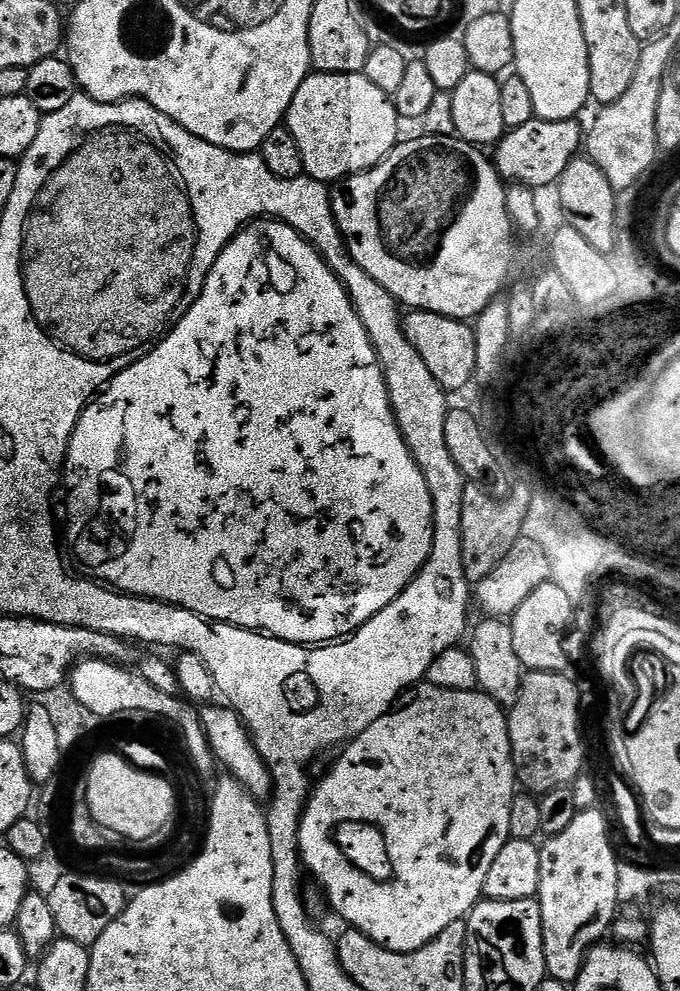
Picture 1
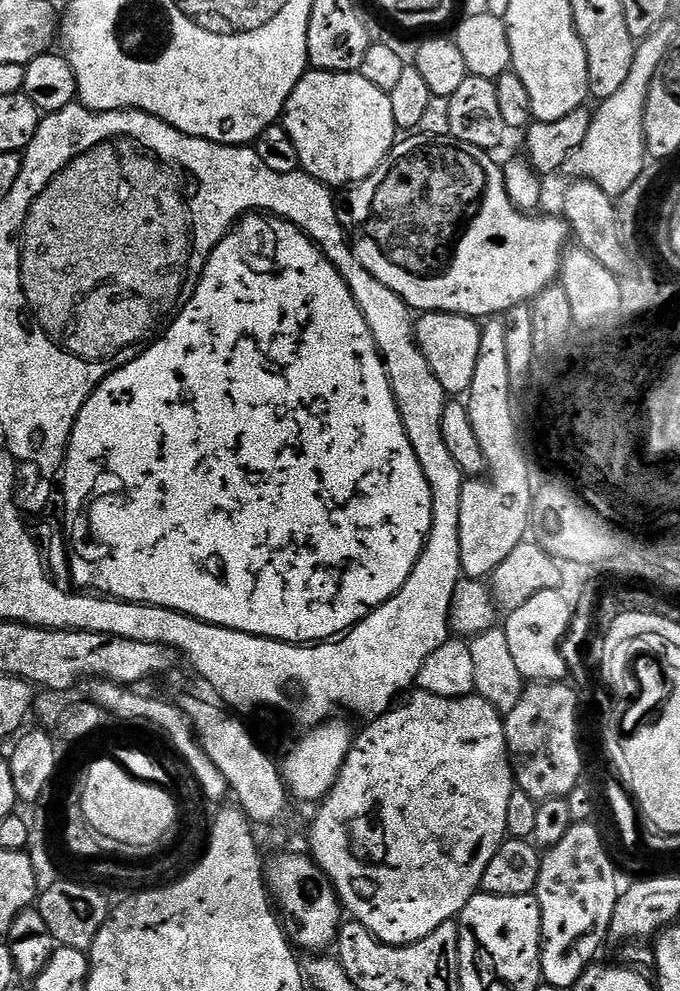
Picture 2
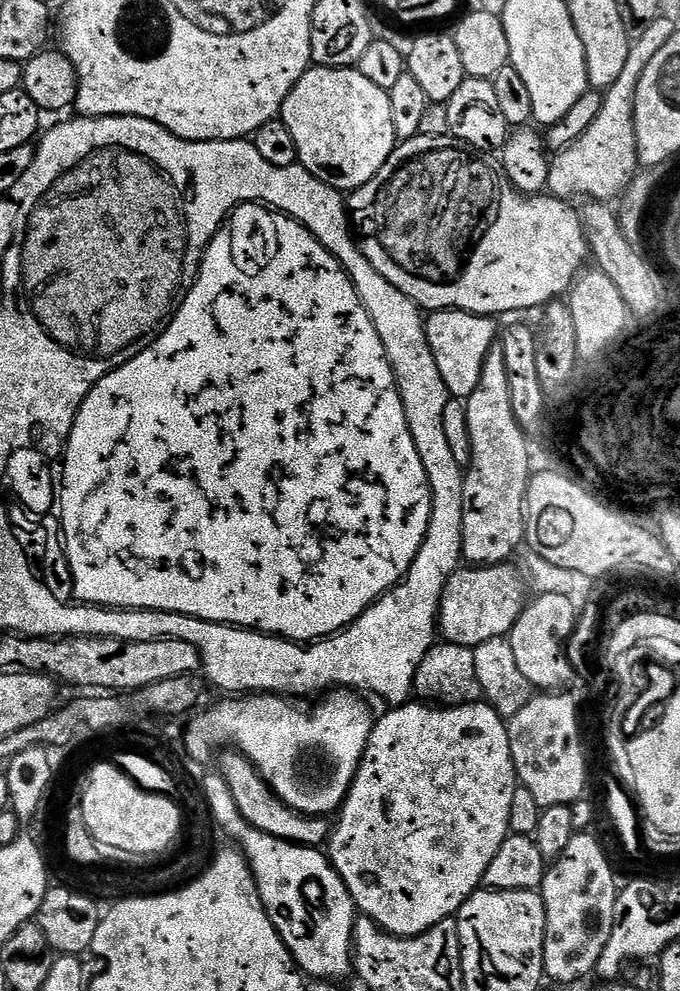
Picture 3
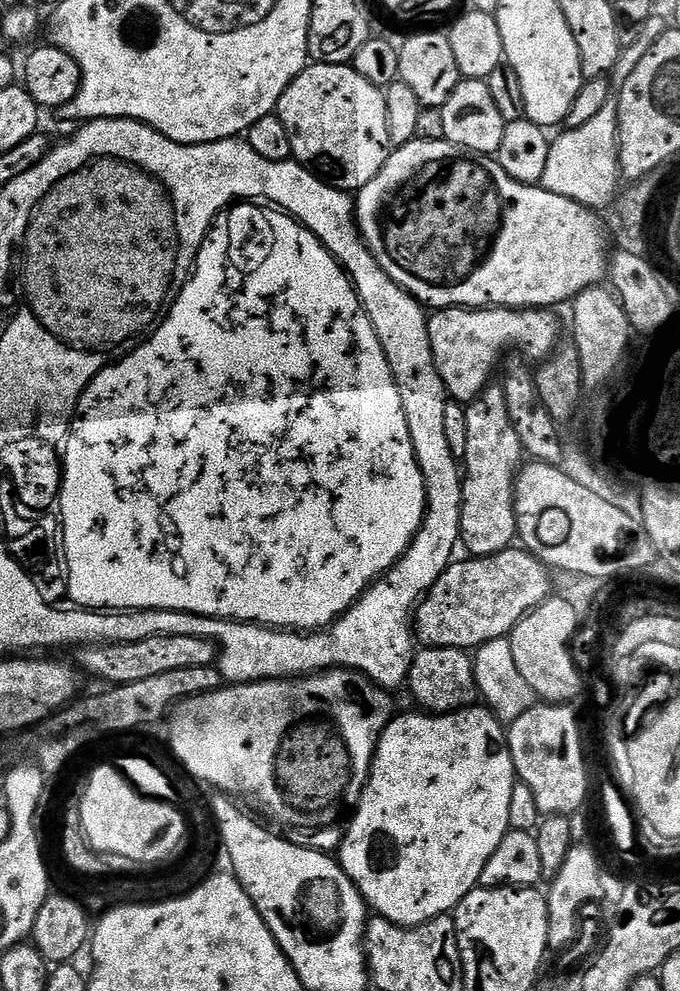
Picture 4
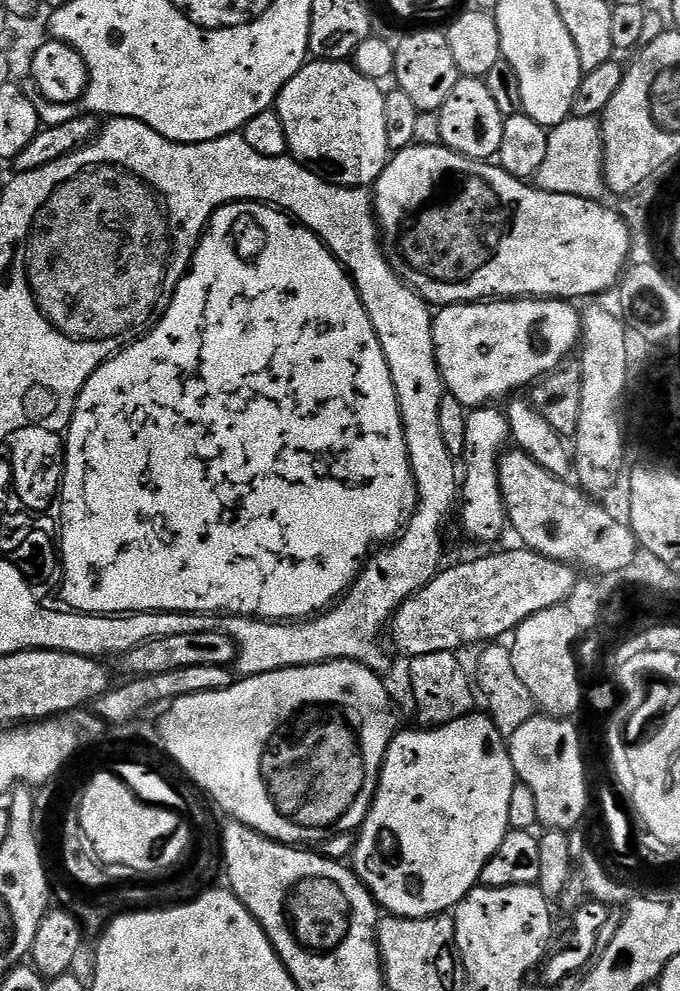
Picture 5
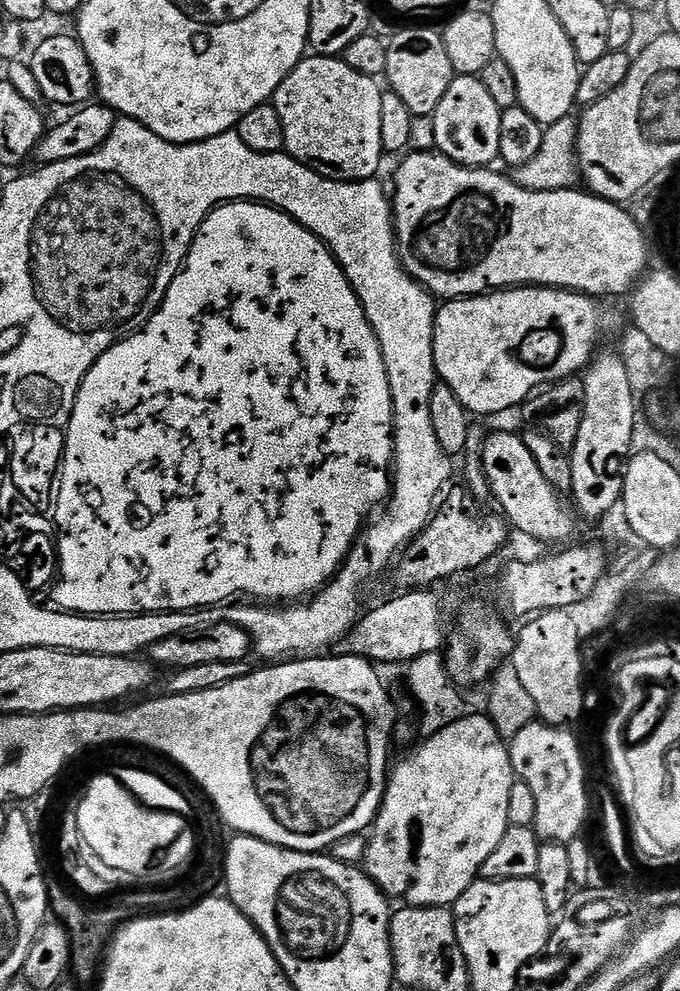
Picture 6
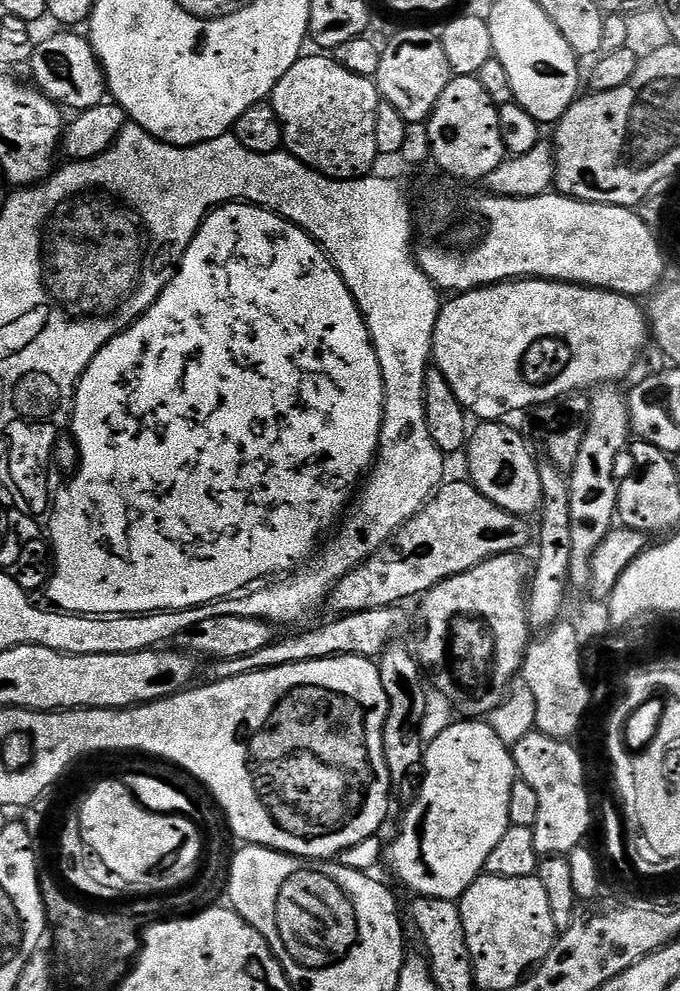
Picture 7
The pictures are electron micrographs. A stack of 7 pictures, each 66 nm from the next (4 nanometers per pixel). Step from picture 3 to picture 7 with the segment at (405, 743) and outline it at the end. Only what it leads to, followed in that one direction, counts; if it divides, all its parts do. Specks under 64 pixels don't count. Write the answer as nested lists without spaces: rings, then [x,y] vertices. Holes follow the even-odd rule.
[[[464,718],[459,721],[461,724],[452,724],[449,723],[445,728],[437,733],[437,735],[433,738],[432,742],[425,747],[424,750],[424,759],[422,761],[422,773],[424,772],[424,781],[420,784],[420,793],[416,796],[416,801],[413,802],[412,805],[409,806],[408,809],[404,812],[404,821],[400,824],[400,833],[397,834],[396,837],[393,838],[392,844],[390,840],[390,847],[386,852],[386,864],[388,860],[388,864],[392,867],[392,872],[397,876],[398,879],[401,880],[402,883],[405,884],[406,887],[409,888],[410,891],[416,892],[417,897],[423,898],[425,896],[433,896],[434,898],[442,898],[443,900],[455,900],[459,901],[460,897],[464,895],[464,892],[470,885],[473,884],[474,881],[478,879],[484,872],[484,867],[486,866],[486,858],[490,858],[490,854],[494,851],[494,846],[498,846],[498,842],[502,839],[502,834],[506,834],[506,830],[510,827],[510,790],[514,790],[514,782],[518,778],[518,773],[516,771],[516,763],[514,762],[514,758],[512,757],[512,749],[503,744],[502,739],[498,738],[498,735],[494,732],[488,722],[485,722],[480,718]]]

